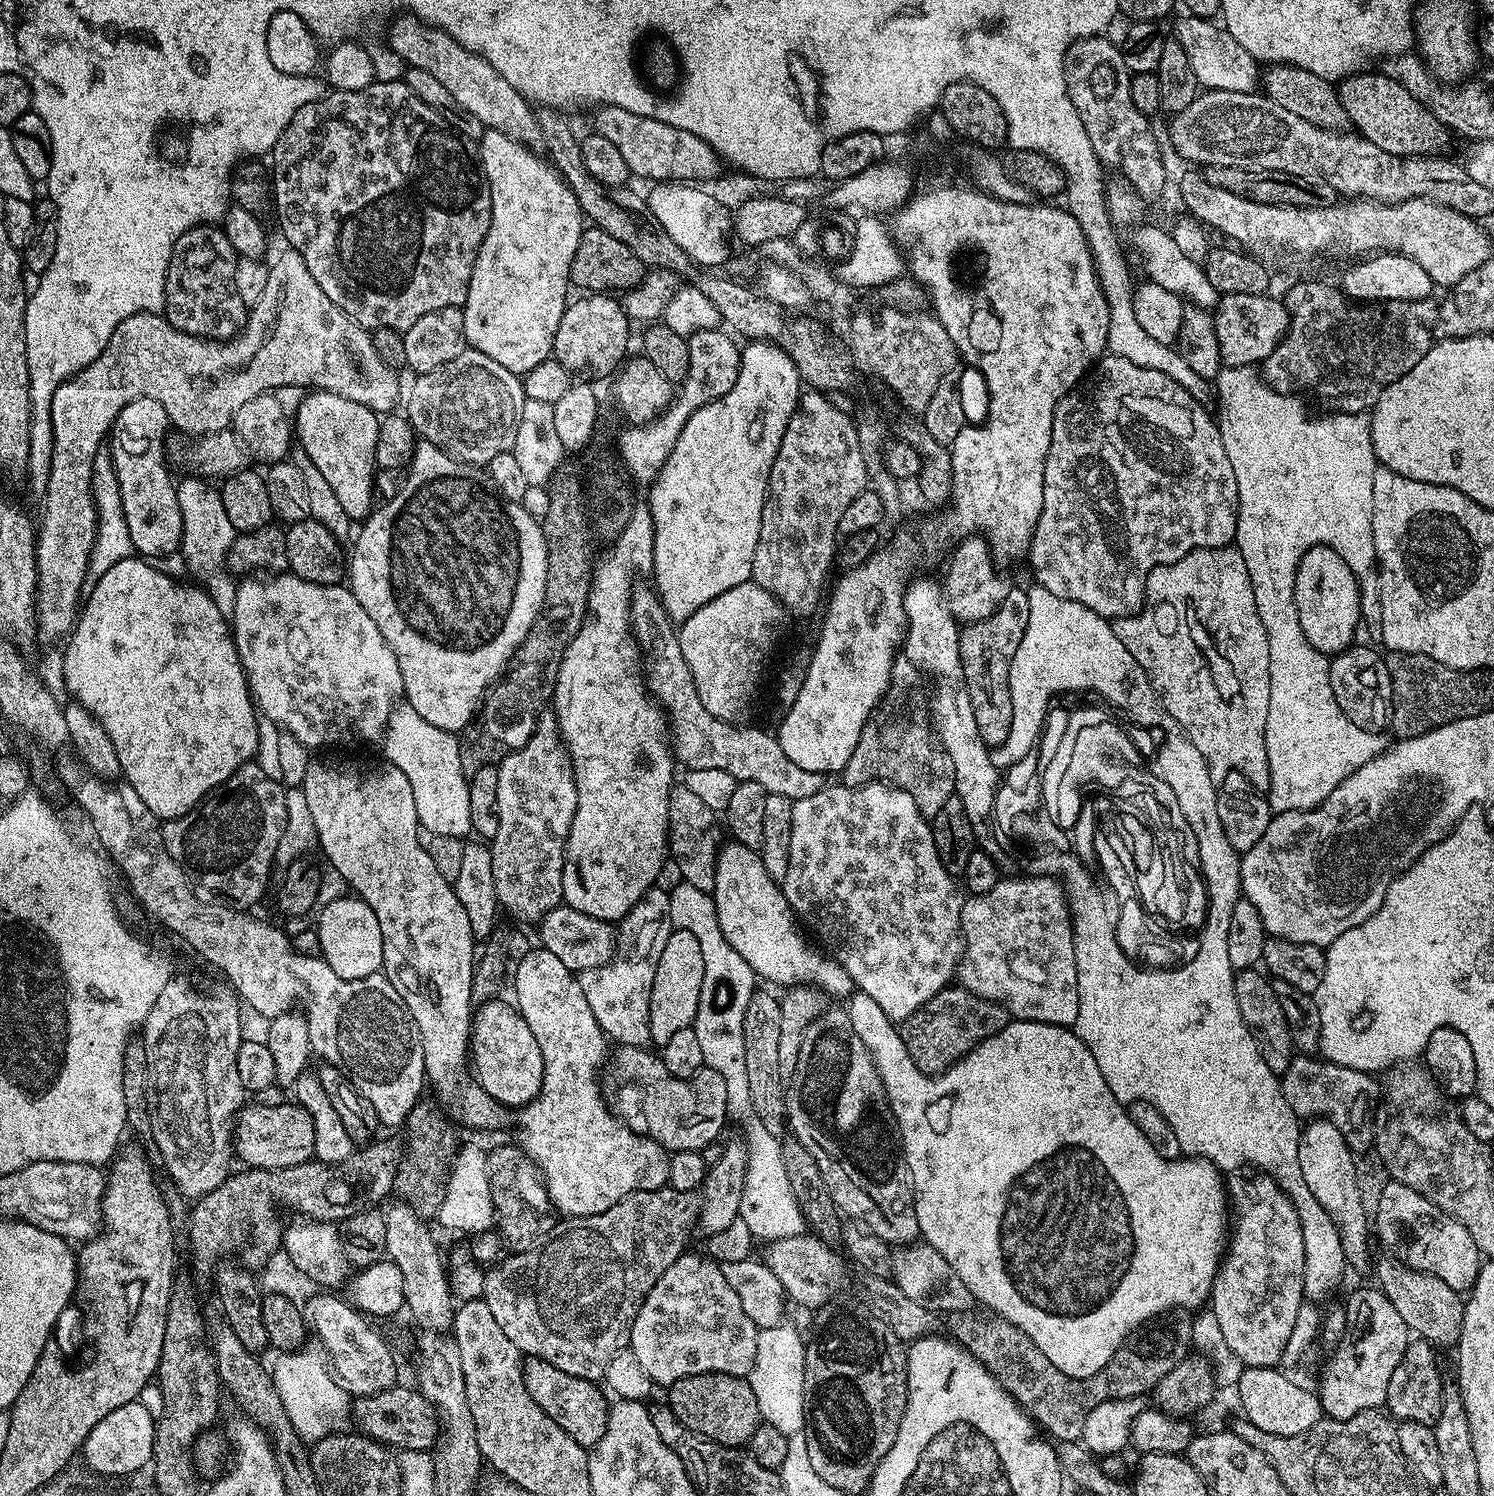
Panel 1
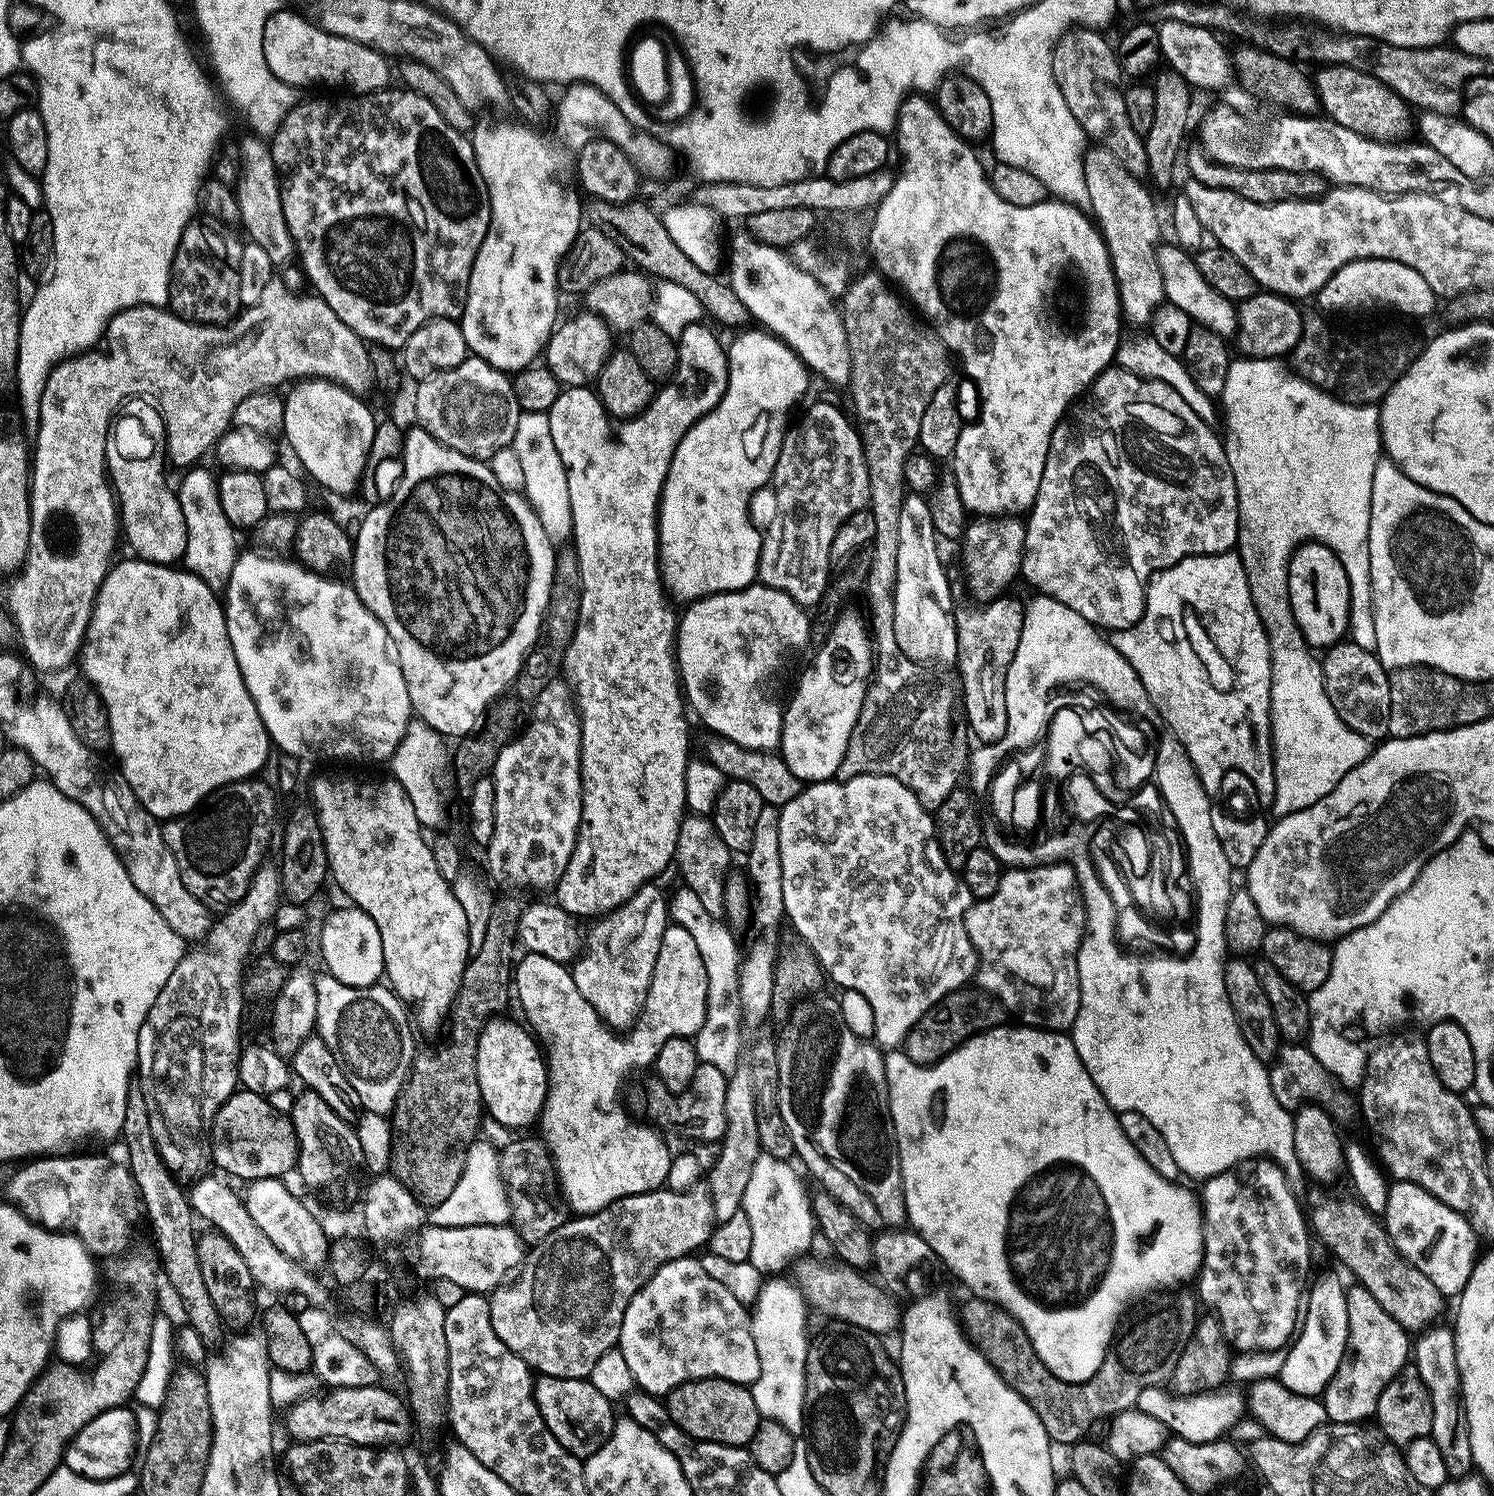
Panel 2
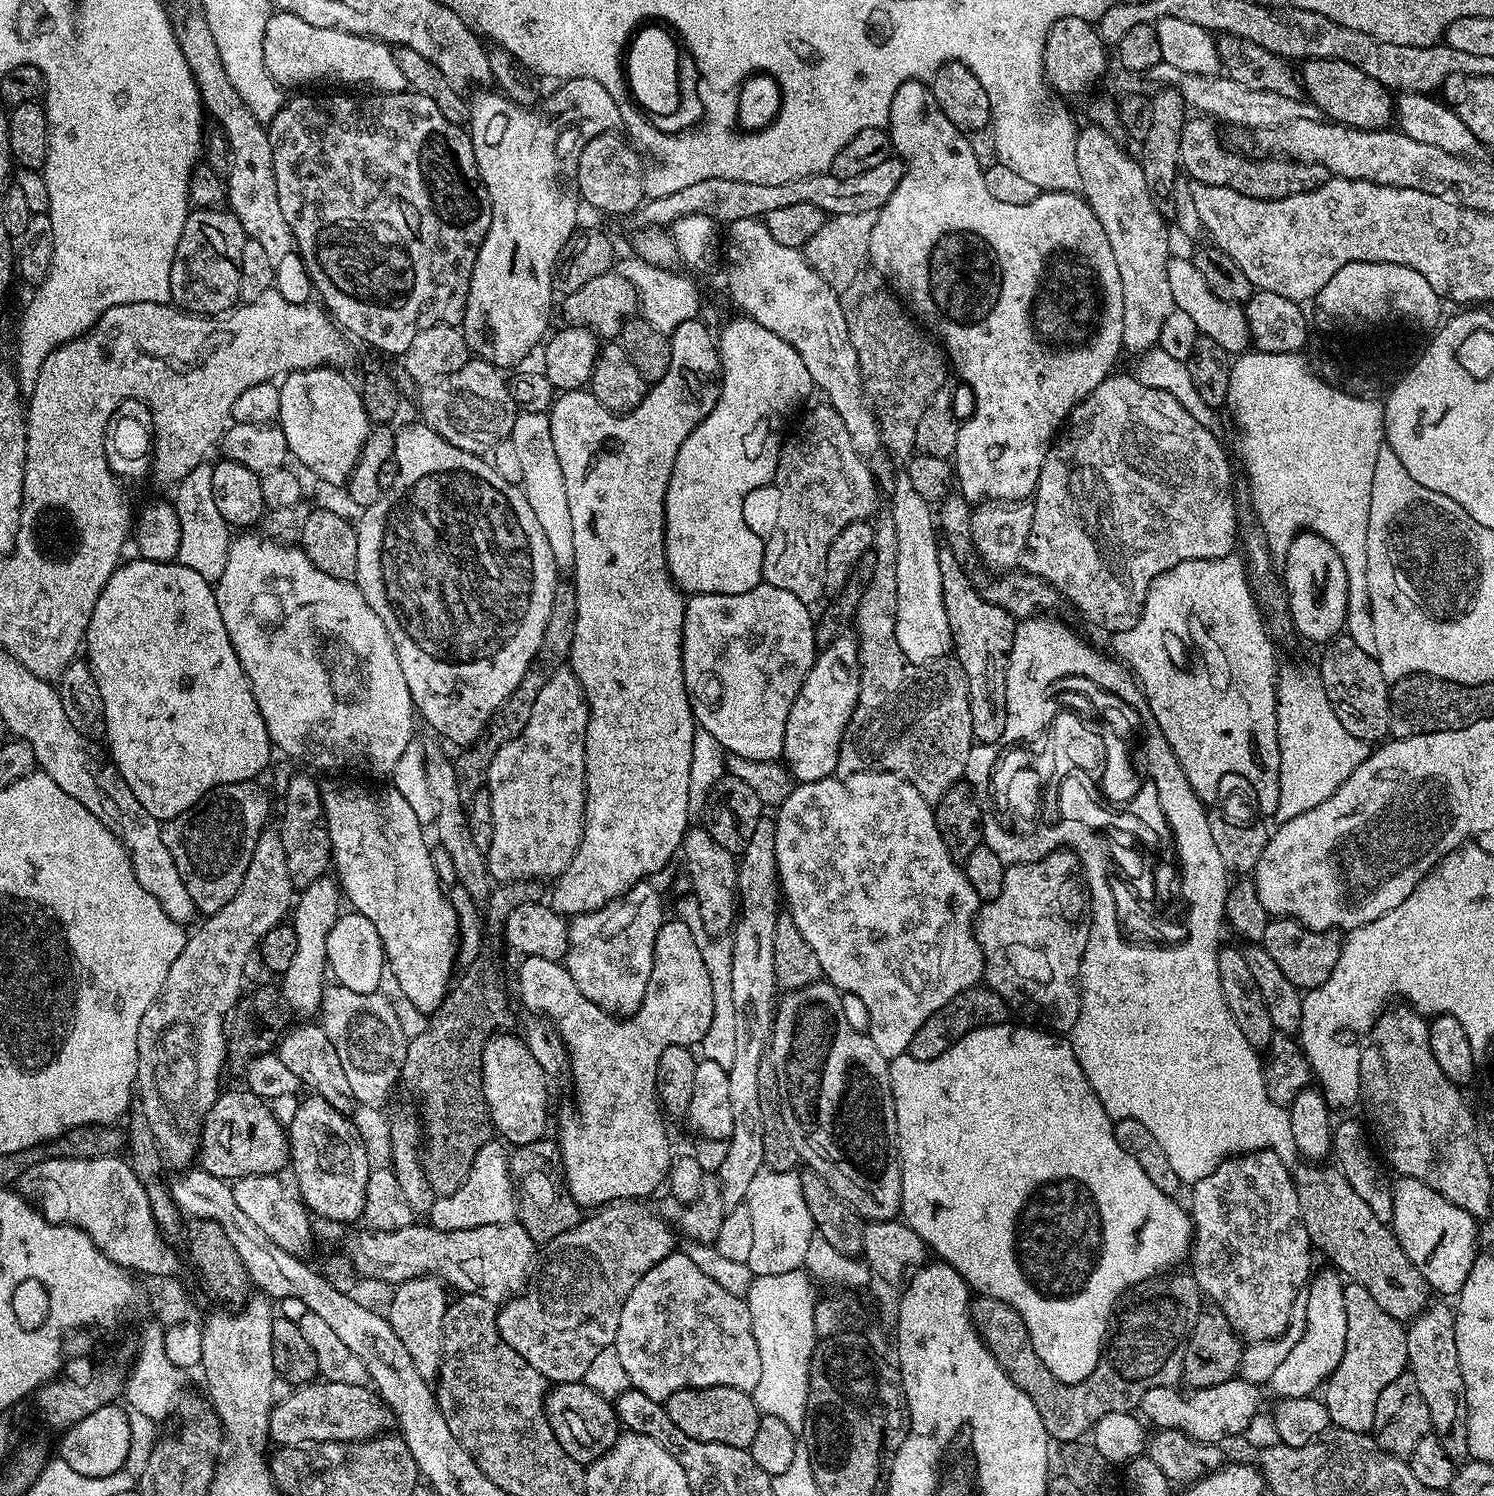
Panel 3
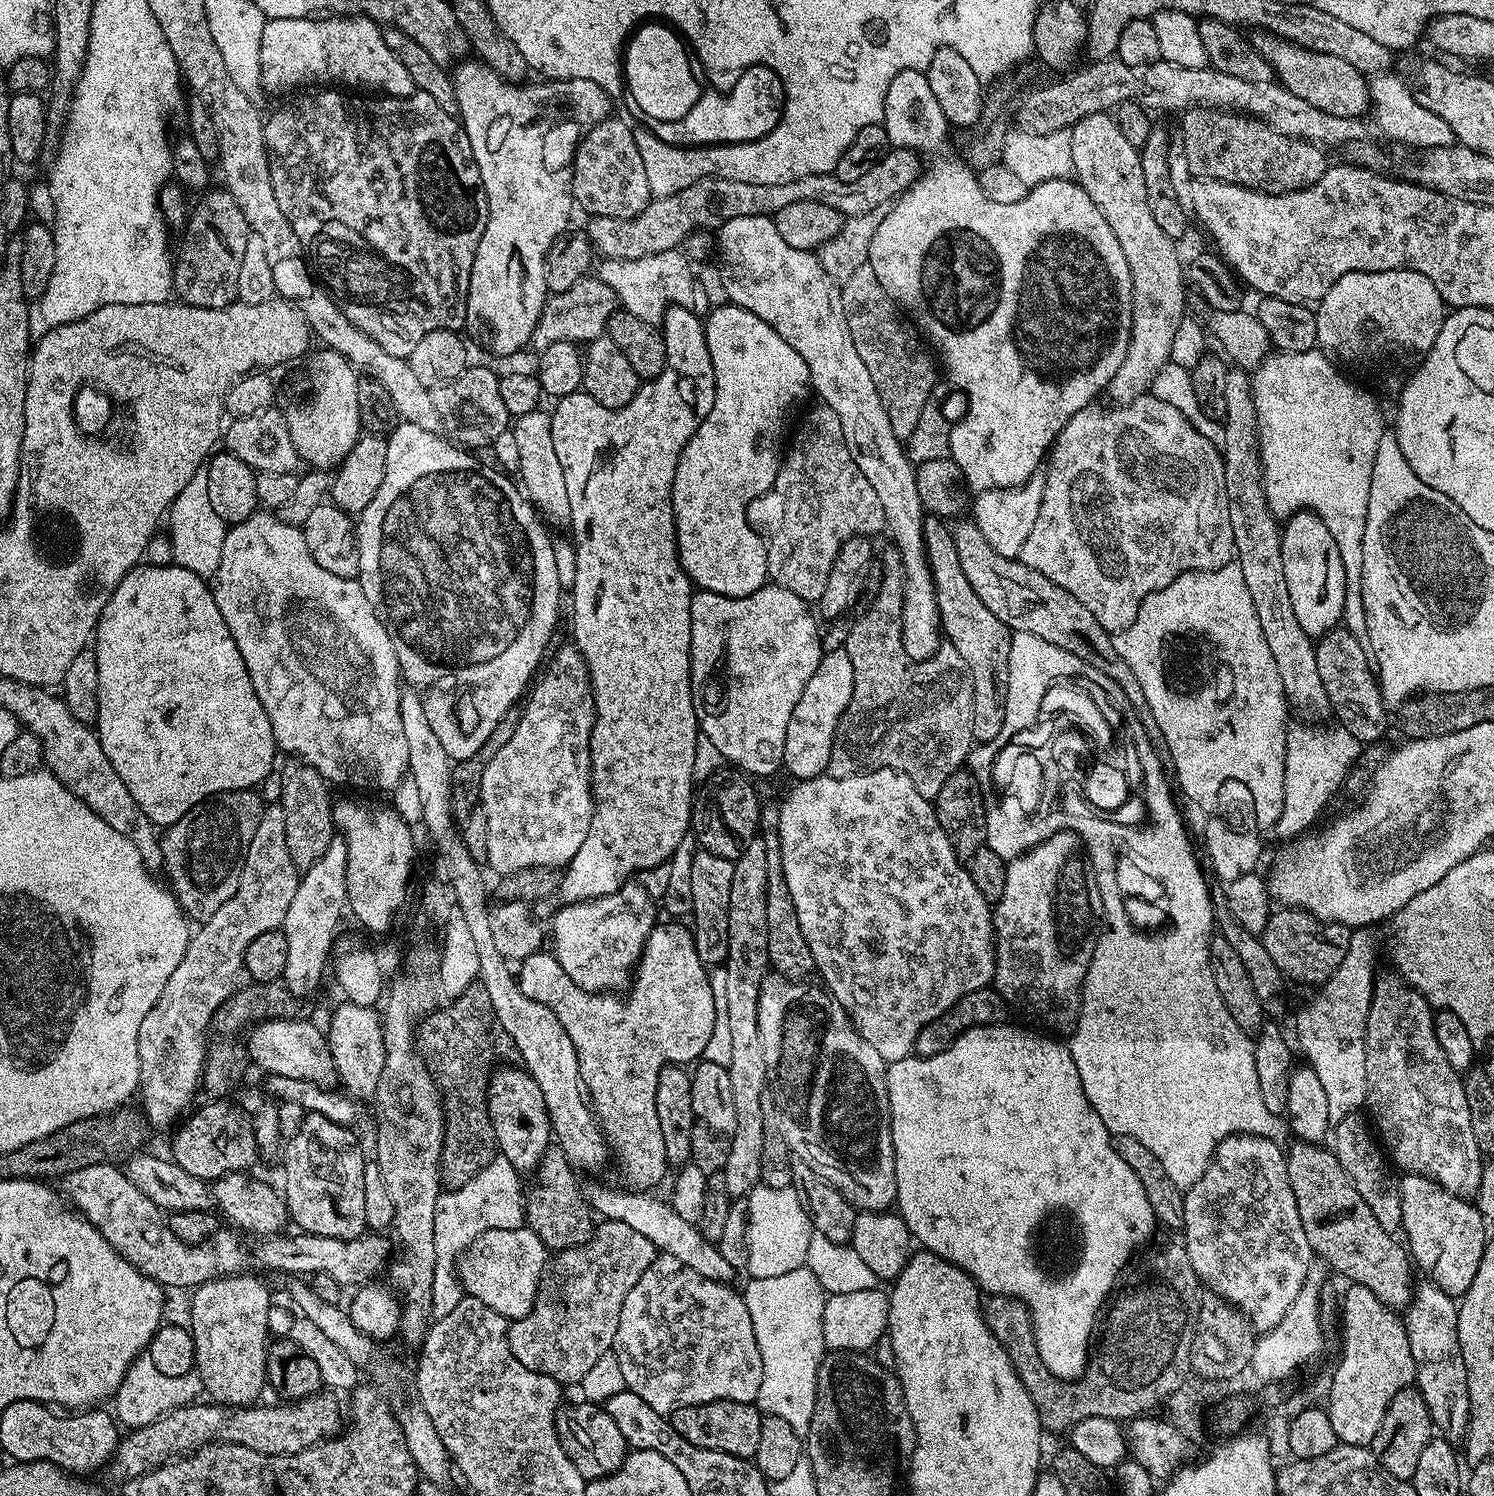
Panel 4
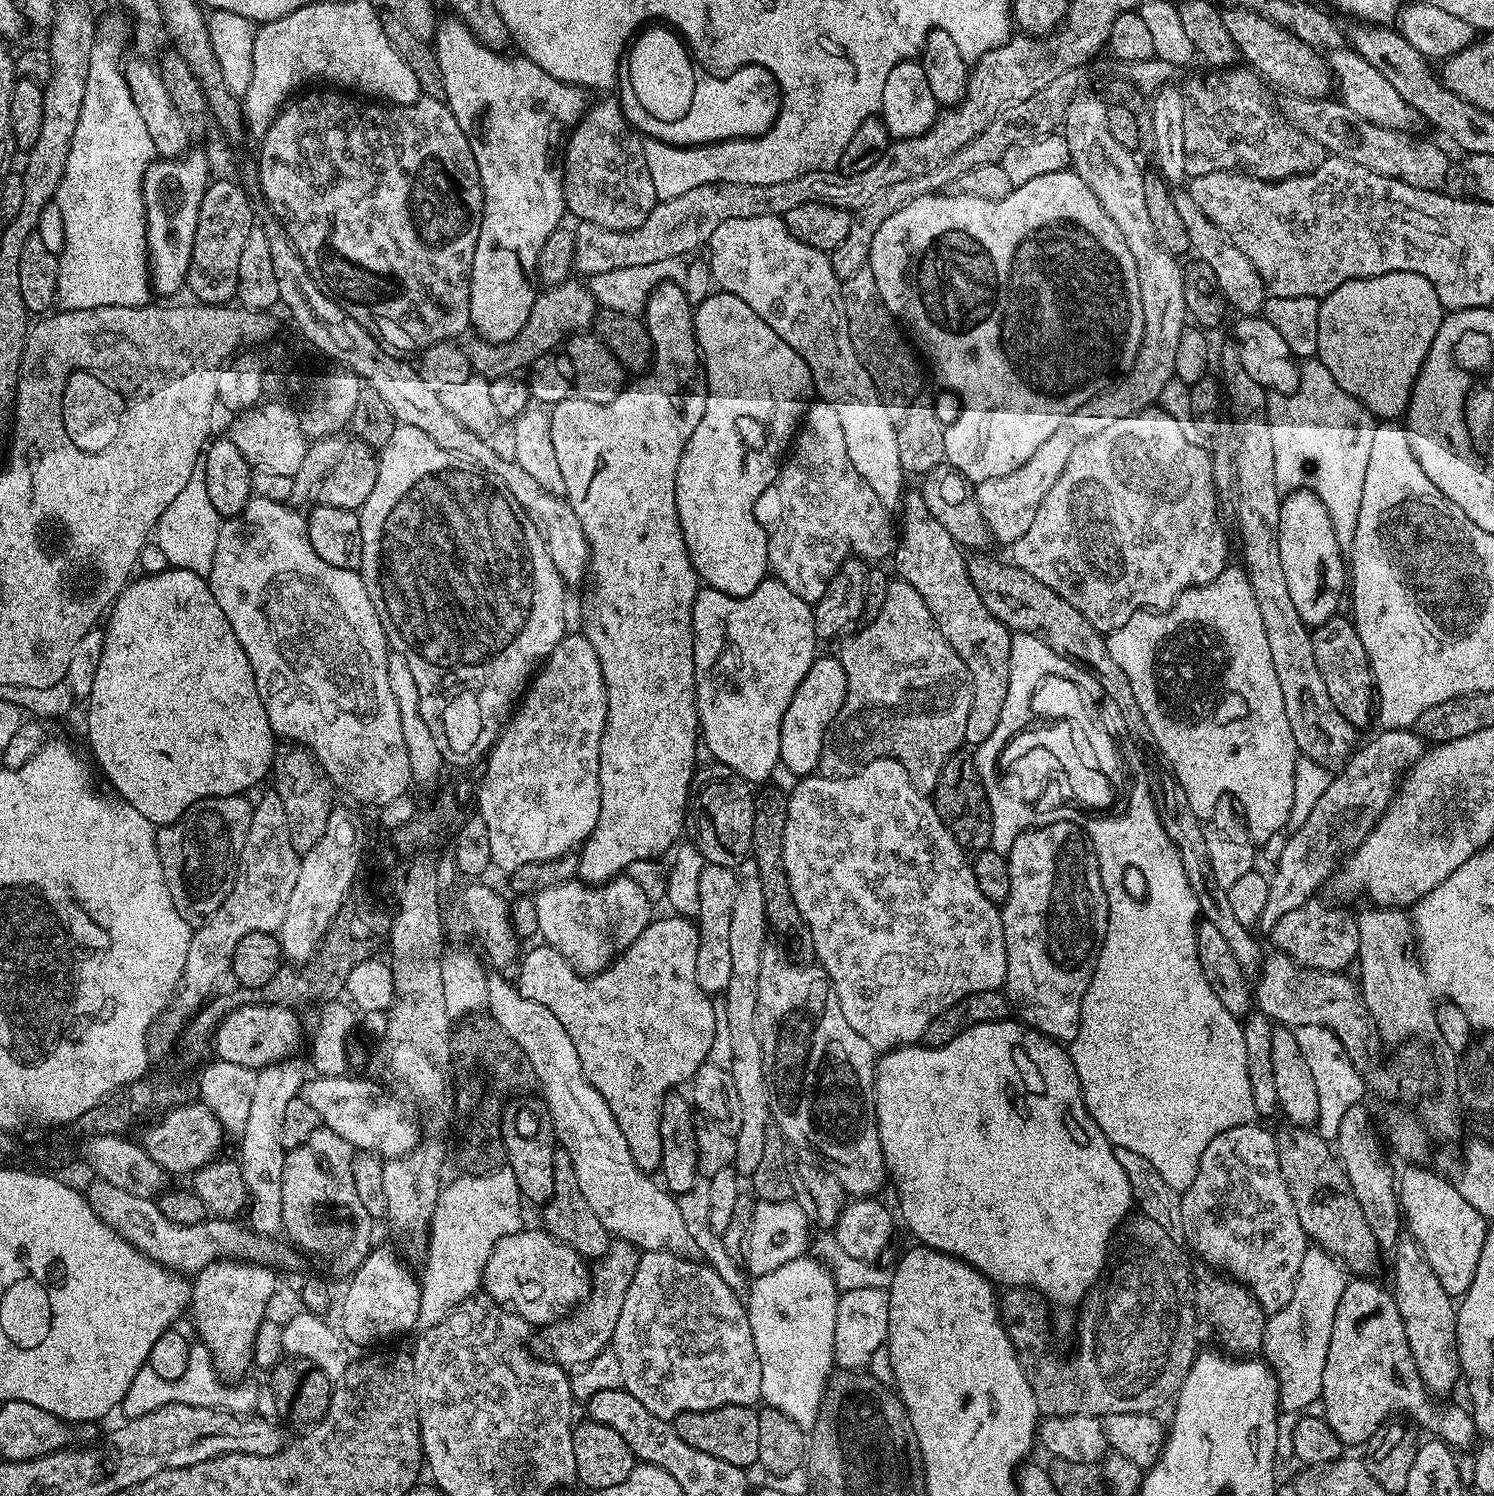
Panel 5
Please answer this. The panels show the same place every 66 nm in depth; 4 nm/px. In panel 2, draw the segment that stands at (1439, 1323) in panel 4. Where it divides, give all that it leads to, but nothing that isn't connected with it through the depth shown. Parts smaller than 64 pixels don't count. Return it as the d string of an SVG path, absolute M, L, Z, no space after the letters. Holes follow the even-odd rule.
M1433 1326L1421 1331L1414 1340L1414 1367L1418 1370L1426 1390L1430 1394L1434 1422L1432 1441L1442 1453L1449 1477L1469 1475L1473 1471L1470 1450L1470 1426L1466 1422L1464 1399L1460 1393L1460 1371L1456 1357L1456 1334L1451 1327ZM1417 1339L1417 1340L1416 1340Z

